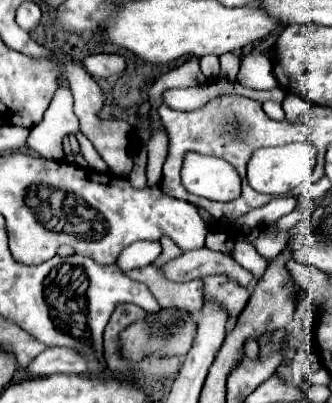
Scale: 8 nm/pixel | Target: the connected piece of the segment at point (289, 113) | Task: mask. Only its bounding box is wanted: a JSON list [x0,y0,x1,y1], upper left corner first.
[282,93,312,121]

